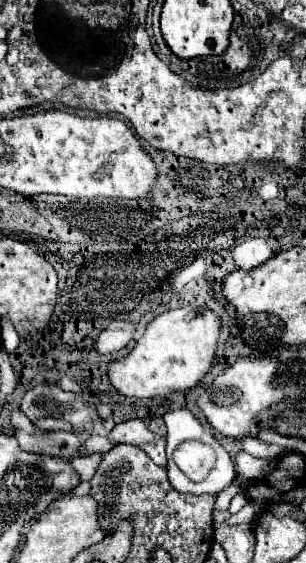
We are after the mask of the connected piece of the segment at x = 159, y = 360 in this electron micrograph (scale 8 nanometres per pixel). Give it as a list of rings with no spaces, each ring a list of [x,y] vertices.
[[[182,306],[156,316],[134,350],[110,364],[108,376],[112,386],[124,396],[152,398],[176,390],[194,388],[212,368],[216,344],[222,330],[222,318],[208,308]]]

